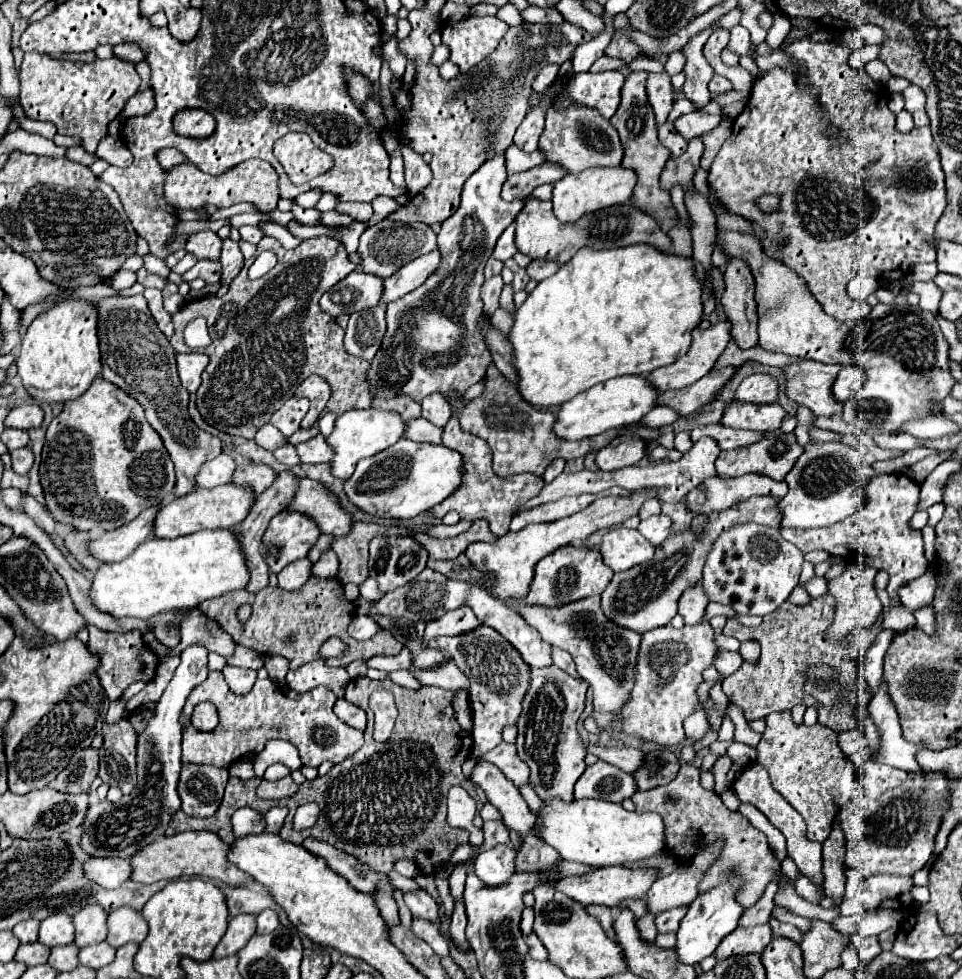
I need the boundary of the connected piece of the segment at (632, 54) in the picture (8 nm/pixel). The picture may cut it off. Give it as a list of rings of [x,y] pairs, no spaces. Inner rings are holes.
[[[614,31],[612,35],[612,43],[604,49],[604,55],[608,57],[618,57],[622,59],[626,65],[630,65],[636,57],[646,55],[630,37],[626,37],[626,31]]]

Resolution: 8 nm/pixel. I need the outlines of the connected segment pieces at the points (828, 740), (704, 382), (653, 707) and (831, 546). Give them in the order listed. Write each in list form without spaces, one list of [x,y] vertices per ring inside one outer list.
[[[789,711],[770,713],[766,731],[756,747],[758,761],[768,769],[772,785],[804,817],[810,841],[826,841],[832,821],[840,809],[841,791],[846,778],[858,777],[851,761],[838,747],[838,733],[824,725],[796,725]]]
[[[724,367],[724,369],[712,371],[690,387],[662,393],[656,399],[656,405],[666,405],[666,407],[674,409],[678,413],[678,417],[686,417],[686,415],[694,413],[696,409],[700,409],[702,405],[706,405],[712,399],[712,395],[730,381],[730,375],[734,375],[734,373],[736,373],[734,367]]]
[[[710,623],[692,627],[684,625],[682,629],[666,625],[662,629],[644,633],[632,697],[626,703],[626,709],[616,715],[616,723],[610,727],[610,731],[622,729],[630,735],[638,735],[644,741],[656,741],[662,747],[676,747],[684,739],[684,717],[700,709],[696,687],[702,683],[702,671],[712,665],[716,651],[718,645],[714,641],[714,629]]]
[[[892,473],[874,477],[866,485],[866,493],[868,503],[856,515],[848,517],[842,523],[822,529],[780,529],[780,535],[786,541],[794,543],[802,553],[824,549],[834,557],[850,557],[849,561],[853,562],[848,563],[857,562],[888,571],[890,583],[886,591],[890,593],[894,603],[900,605],[896,591],[906,585],[906,581],[920,577],[928,565],[922,547],[922,533],[908,529],[908,521],[917,510],[920,487],[904,473]]]

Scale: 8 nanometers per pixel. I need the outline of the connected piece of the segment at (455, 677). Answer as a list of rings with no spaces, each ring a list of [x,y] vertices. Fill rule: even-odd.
[[[448,661],[446,665],[442,665],[442,669],[430,669],[430,671],[414,671],[414,675],[418,677],[418,681],[422,685],[434,685],[440,689],[450,689],[450,691],[458,691],[458,689],[470,689],[470,681],[466,679],[466,675],[458,669],[458,665],[454,661]]]

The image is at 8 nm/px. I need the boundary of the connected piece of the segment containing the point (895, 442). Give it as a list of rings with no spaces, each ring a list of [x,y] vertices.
[[[880,433],[874,437],[874,443],[878,447],[884,449],[902,449],[902,451],[910,451],[914,447],[920,447],[922,441],[906,435],[906,433]]]

